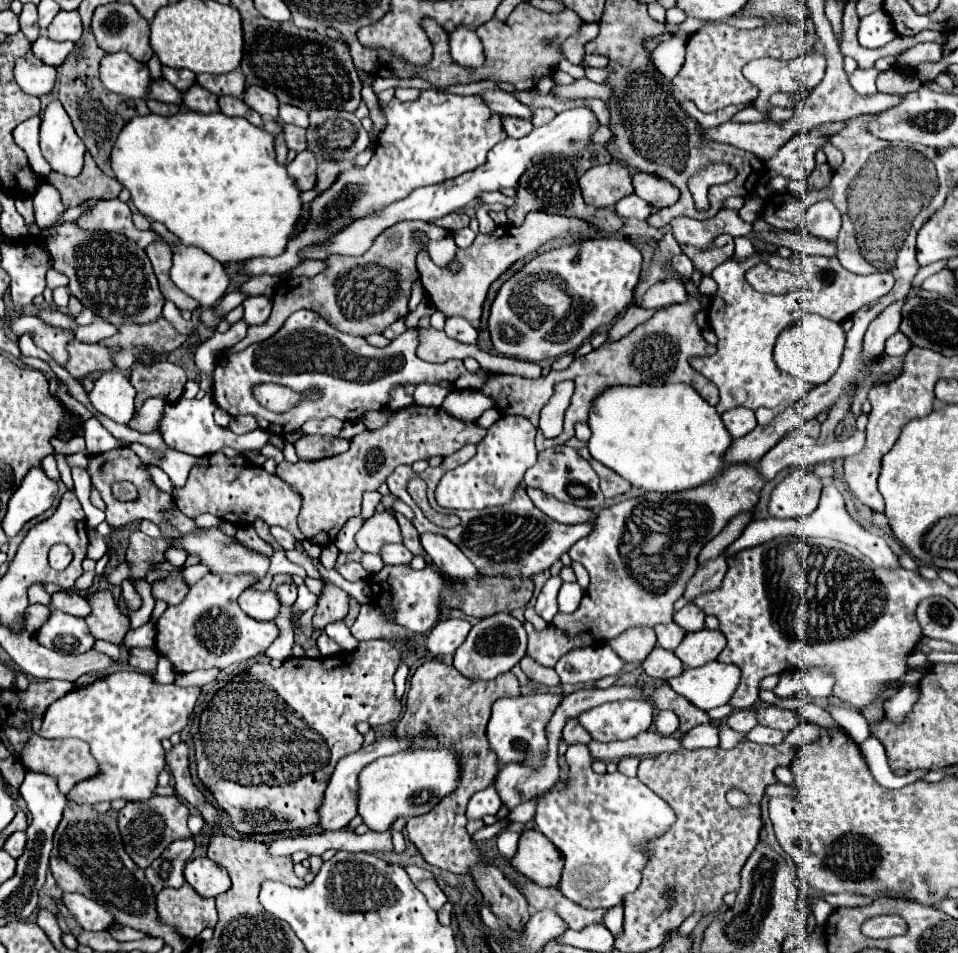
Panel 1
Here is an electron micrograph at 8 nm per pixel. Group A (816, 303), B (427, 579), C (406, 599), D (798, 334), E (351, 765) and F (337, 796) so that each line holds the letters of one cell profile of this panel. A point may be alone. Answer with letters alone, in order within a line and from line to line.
A
B C
D
E F

